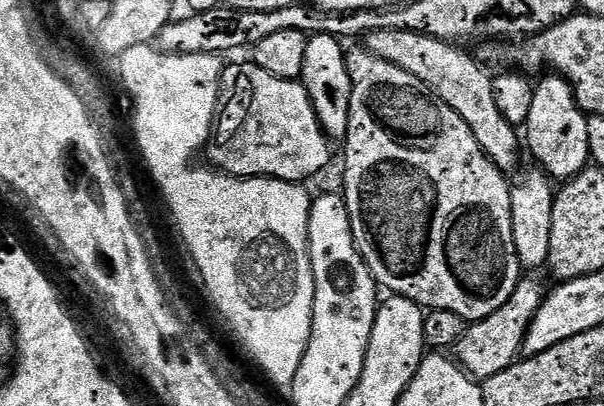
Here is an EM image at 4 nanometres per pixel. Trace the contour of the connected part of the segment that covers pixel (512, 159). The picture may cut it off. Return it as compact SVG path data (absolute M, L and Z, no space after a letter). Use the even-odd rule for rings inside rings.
M380 29L367 35L364 44L372 54L384 58L384 62L392 62L400 66L400 70L408 70L408 74L420 78L420 82L424 82L424 86L428 86L443 104L452 106L452 110L468 122L468 130L472 130L476 142L480 142L480 150L484 150L501 172L514 174L519 171L519 129L500 114L491 73L486 73L468 53L461 52L461 47L404 29Z

